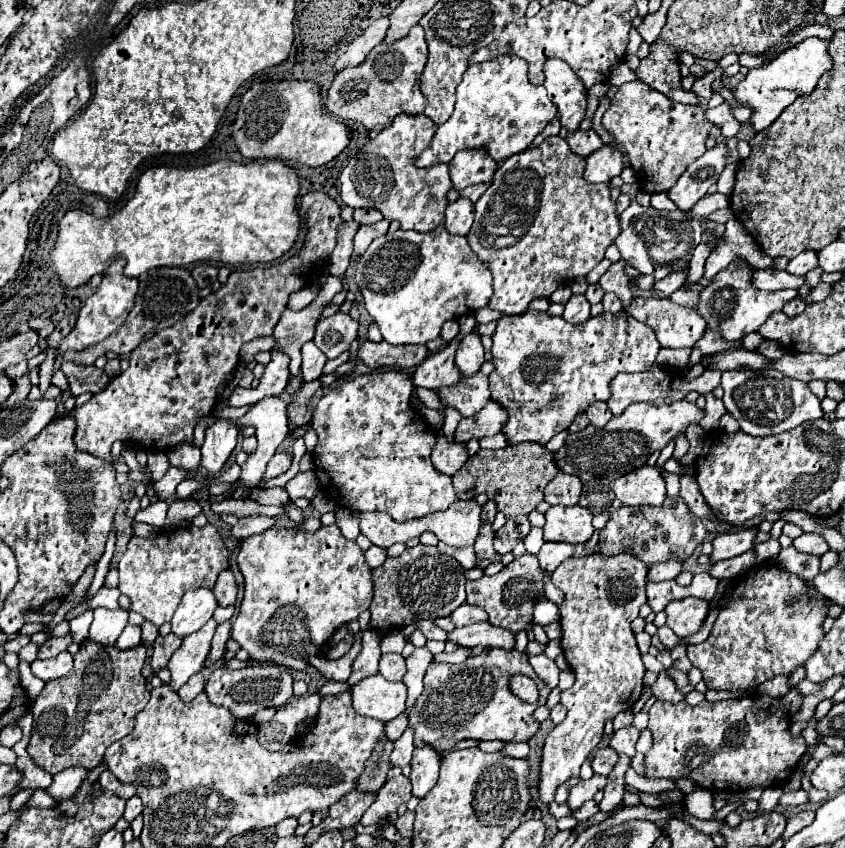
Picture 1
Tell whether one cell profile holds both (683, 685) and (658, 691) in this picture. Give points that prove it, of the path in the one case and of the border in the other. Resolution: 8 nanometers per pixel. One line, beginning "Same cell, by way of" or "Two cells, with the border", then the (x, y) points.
Two cells, with the border (667, 670), (667, 673), (669, 673), (669, 675), (673, 677), (673, 680), (675, 681), (677, 688), (685, 695)

